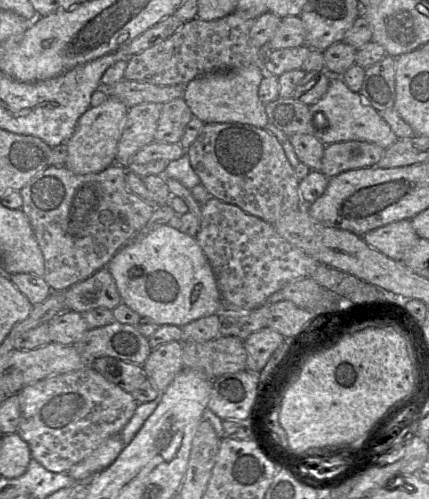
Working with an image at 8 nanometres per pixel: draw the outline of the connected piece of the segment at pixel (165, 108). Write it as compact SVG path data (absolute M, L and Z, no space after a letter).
M183 98L163 104L154 142L180 143L188 123L194 117Z

